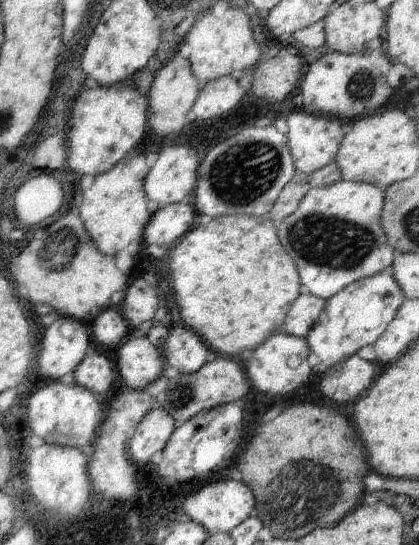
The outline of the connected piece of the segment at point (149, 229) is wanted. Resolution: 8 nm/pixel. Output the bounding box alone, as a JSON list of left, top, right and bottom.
[144,203,196,249]

